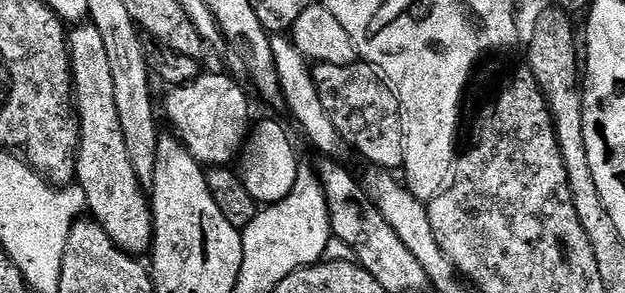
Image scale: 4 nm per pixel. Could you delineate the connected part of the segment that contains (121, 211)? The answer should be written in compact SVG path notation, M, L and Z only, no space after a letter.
M78 25L69 32L68 42L70 67L74 70L74 105L78 112L78 128L82 138L78 143L77 186L84 189L86 206L94 222L102 226L104 233L112 237L114 244L135 257L142 257L142 254L145 256L154 242L154 215L150 212L150 201L144 185L136 177L136 169L132 169L128 149L124 146L124 133L120 133L120 116L116 113L116 93L112 86L112 68L108 66L104 40L100 37L100 29L93 25Z

